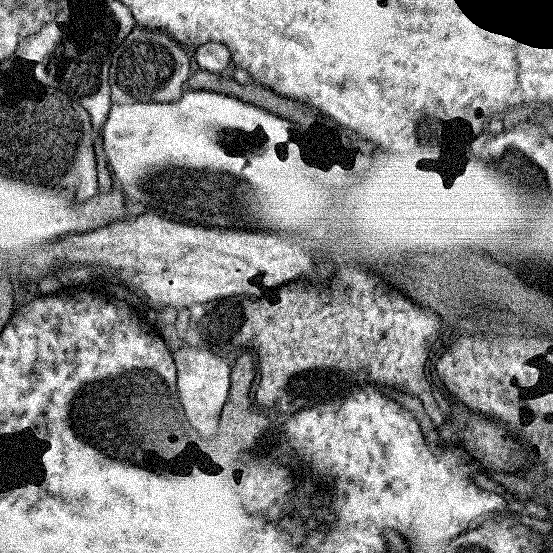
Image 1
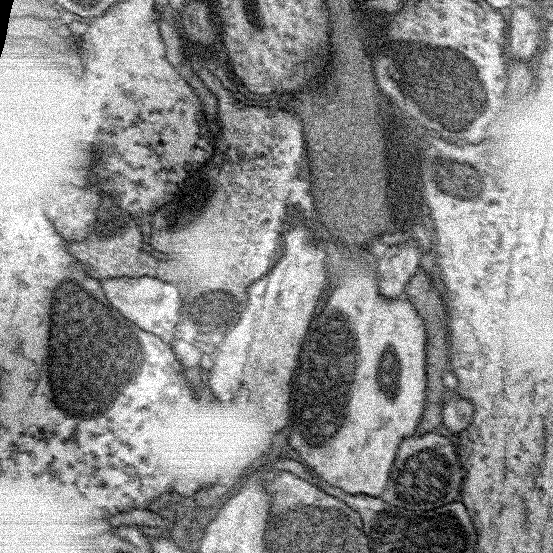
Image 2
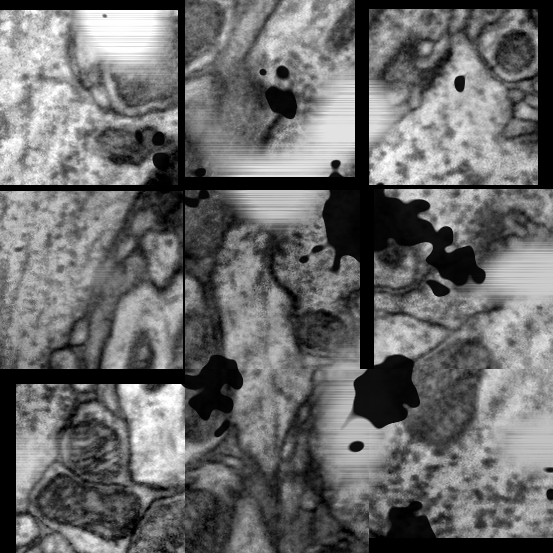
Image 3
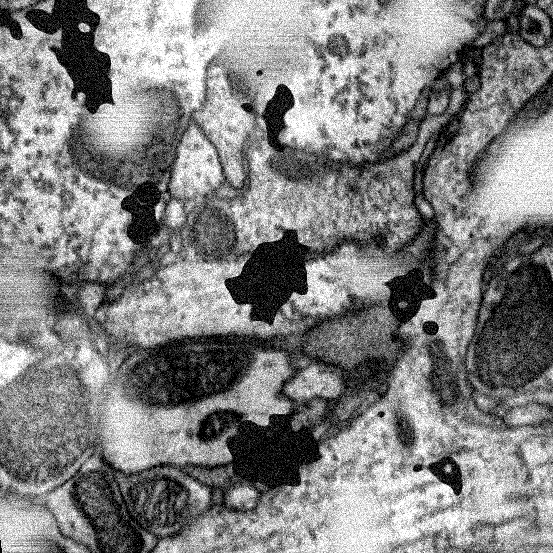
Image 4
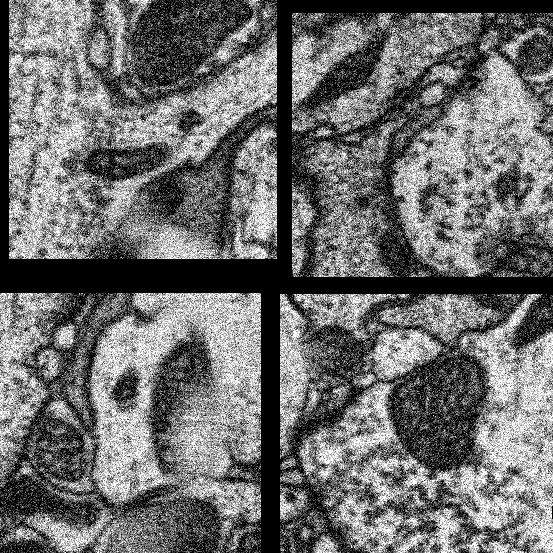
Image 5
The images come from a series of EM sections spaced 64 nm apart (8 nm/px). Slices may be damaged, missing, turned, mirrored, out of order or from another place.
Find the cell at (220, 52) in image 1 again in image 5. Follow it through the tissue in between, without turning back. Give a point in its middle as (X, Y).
(48, 362)

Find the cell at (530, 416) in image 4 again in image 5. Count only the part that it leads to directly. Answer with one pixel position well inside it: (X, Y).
(98, 53)

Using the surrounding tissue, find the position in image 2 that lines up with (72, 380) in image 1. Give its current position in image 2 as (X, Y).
(104, 426)

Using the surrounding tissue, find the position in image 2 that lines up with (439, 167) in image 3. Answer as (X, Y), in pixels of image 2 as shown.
(134, 117)

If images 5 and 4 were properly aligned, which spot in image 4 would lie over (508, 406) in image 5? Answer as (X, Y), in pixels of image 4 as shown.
(122, 73)

